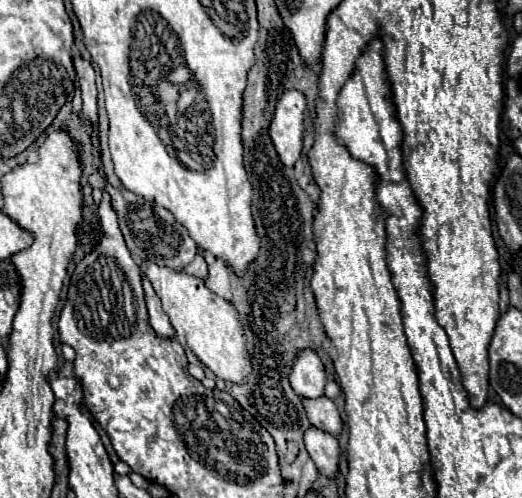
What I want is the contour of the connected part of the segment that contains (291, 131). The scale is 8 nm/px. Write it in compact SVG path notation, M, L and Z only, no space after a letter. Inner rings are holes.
M294 89L286 91L276 105L274 121L270 125L270 137L286 167L294 167L294 163L302 155L304 111L306 99L300 91Z

